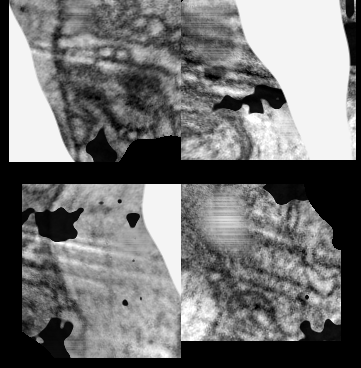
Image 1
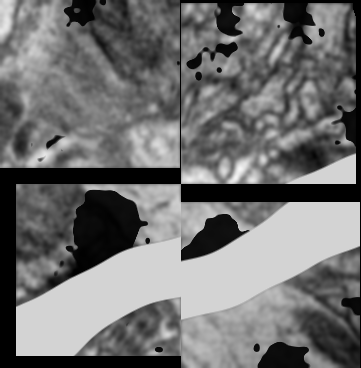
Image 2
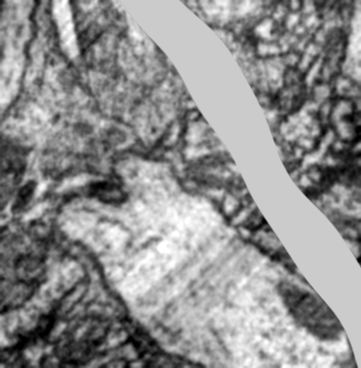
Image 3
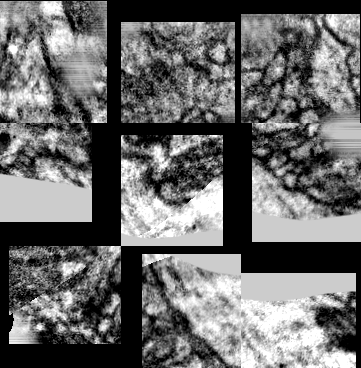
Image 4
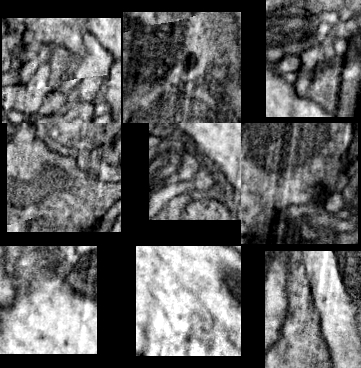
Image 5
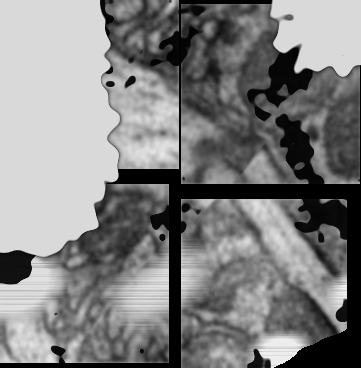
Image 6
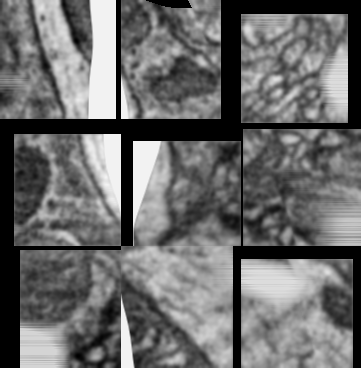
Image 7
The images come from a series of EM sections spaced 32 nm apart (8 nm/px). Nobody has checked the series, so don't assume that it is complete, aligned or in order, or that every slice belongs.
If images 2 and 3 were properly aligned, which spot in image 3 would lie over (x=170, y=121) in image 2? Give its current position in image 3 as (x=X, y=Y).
(x=152, y=157)

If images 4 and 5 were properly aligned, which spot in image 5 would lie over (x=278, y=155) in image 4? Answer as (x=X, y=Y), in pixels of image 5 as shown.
(x=290, y=59)

